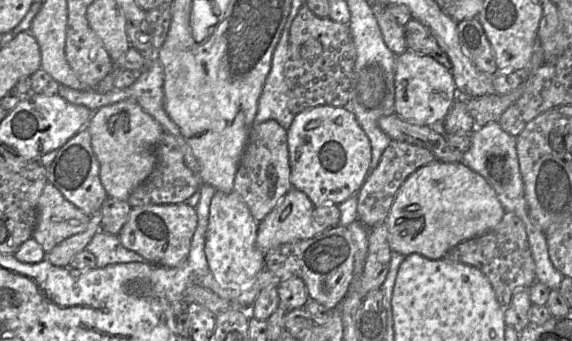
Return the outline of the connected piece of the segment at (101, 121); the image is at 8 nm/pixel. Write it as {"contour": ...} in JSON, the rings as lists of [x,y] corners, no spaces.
{"contour":[[[126,99],[94,111],[87,125],[99,161],[99,176],[109,197],[127,201],[131,193],[153,171],[155,147],[164,133],[162,126],[134,99]]]}

